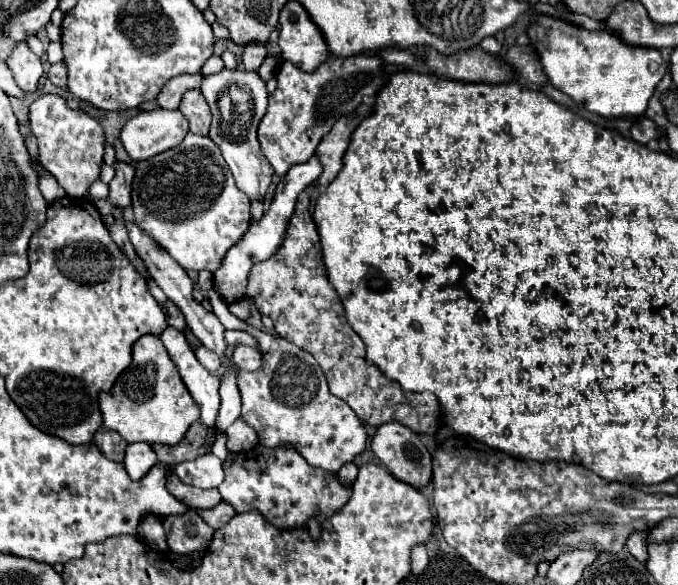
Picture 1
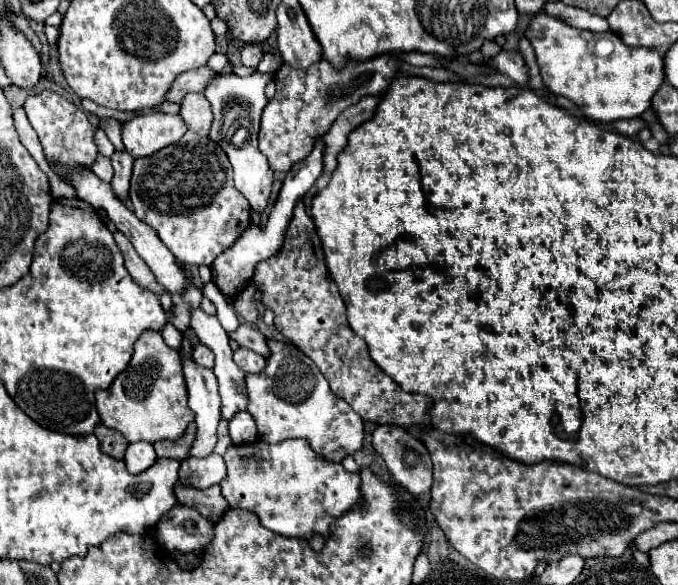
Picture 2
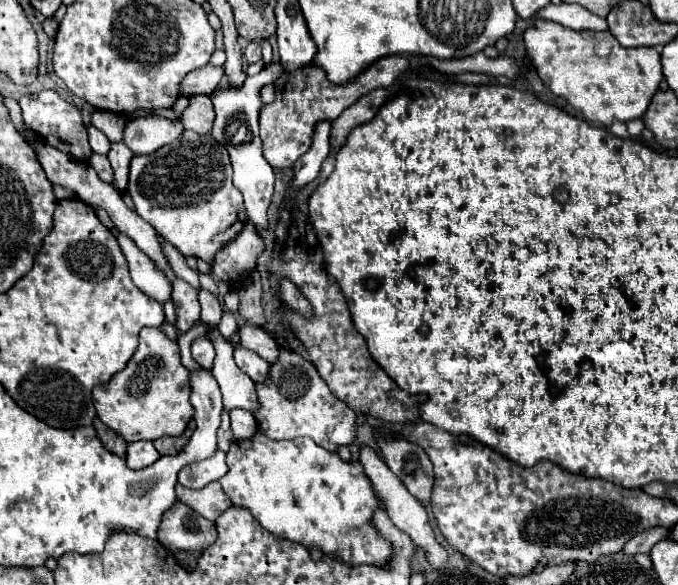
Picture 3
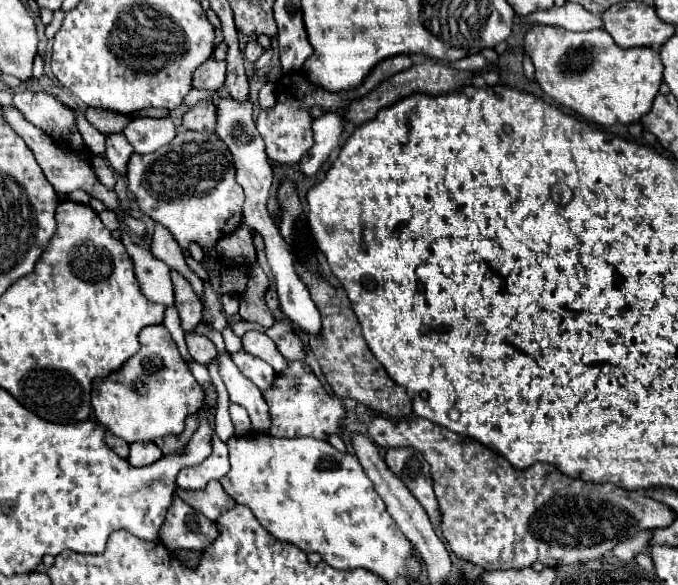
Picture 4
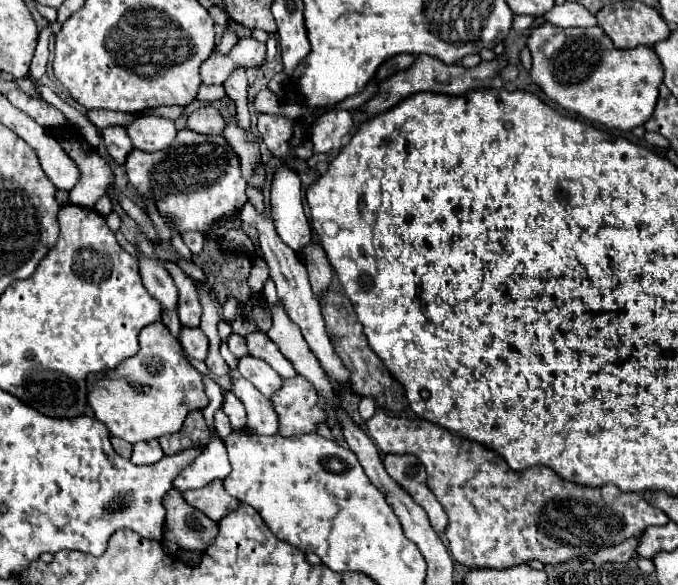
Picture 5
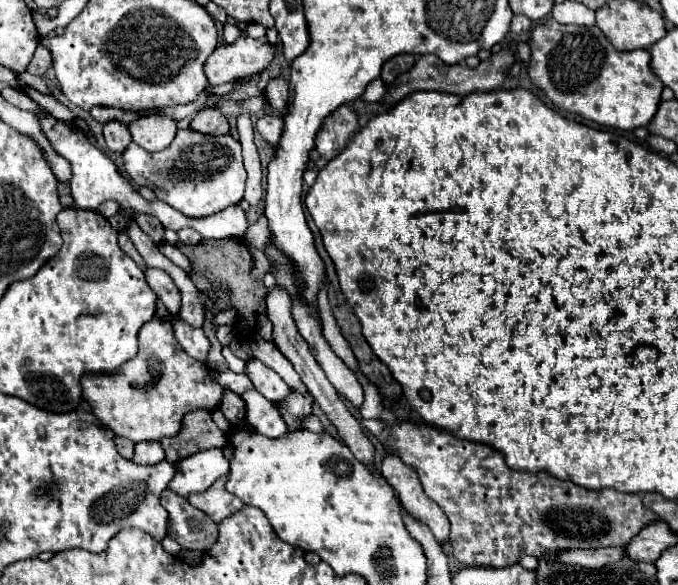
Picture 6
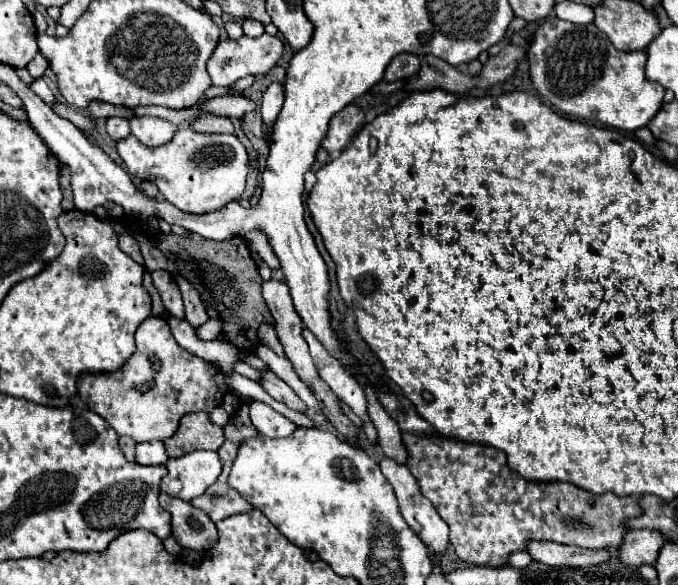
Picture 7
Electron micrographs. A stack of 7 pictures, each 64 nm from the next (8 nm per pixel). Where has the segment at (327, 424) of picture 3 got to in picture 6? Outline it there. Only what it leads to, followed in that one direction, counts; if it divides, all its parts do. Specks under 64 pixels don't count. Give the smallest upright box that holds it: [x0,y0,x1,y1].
[278,390,314,432]

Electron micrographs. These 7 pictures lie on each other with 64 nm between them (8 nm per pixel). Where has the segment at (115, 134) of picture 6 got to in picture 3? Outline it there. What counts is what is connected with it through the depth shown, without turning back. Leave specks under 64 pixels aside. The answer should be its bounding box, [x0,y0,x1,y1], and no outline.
[108,142,134,194]

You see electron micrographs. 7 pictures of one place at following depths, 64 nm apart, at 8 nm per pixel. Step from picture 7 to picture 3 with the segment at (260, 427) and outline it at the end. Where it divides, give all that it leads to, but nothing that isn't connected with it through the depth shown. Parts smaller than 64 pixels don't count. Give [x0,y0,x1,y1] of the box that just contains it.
[206,326,258,412]

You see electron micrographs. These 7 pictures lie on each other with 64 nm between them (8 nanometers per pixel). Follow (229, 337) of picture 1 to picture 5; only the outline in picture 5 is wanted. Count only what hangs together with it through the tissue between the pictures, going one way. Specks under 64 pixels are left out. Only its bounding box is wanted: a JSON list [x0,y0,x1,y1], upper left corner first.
[246,332,296,378]

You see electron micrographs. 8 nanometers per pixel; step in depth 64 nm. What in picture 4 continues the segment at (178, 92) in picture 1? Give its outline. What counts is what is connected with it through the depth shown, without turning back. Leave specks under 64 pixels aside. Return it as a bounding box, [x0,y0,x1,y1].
[192,58,224,90]

